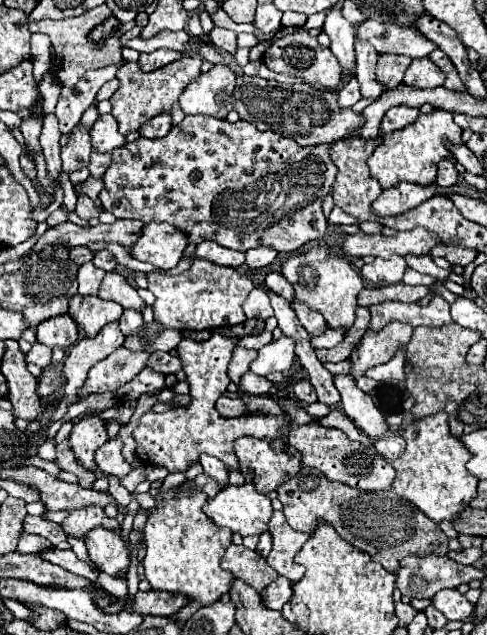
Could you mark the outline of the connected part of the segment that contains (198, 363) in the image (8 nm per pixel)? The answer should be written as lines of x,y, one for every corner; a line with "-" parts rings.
220,333
212,335
208,341
192,341
182,339
176,347
176,353
182,361
182,370
186,374
186,381
190,385
192,401
184,407
168,409
164,413
144,413
140,417
138,427
132,431
136,441
136,455
144,465
160,465
166,467
170,473
186,471
192,461
198,461
202,453
218,457
228,469
238,469
240,463
234,455
234,439
238,437
278,437
284,439
280,429
292,423
290,415
256,415
248,413
238,419
224,419
214,403
224,393
230,378
226,369
232,357
232,351
238,343
238,337
222,337

